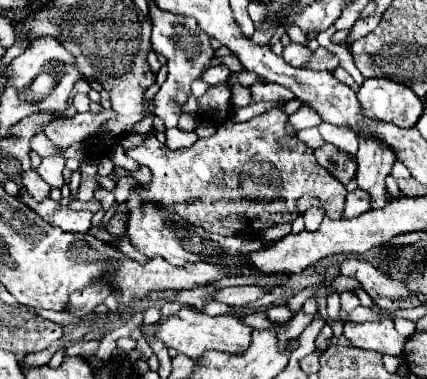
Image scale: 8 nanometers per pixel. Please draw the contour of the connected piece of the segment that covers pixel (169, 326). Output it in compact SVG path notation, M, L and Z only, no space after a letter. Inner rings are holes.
M180 310L174 316L168 316L164 320L158 320L156 324L142 324L142 334L148 338L162 340L166 348L172 348L176 352L186 354L194 360L201 357L206 351L222 350L222 352L242 352L250 344L250 332L252 328L242 324L234 316L206 316L196 310Z

